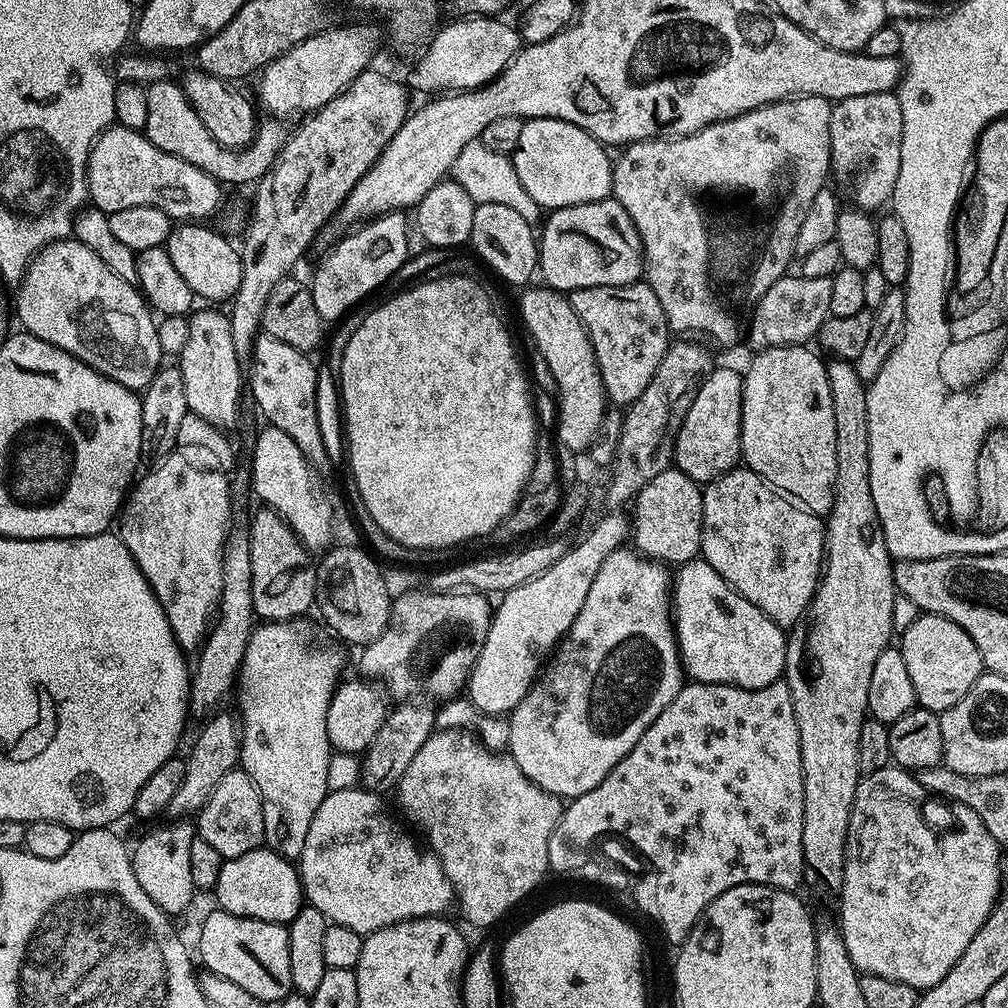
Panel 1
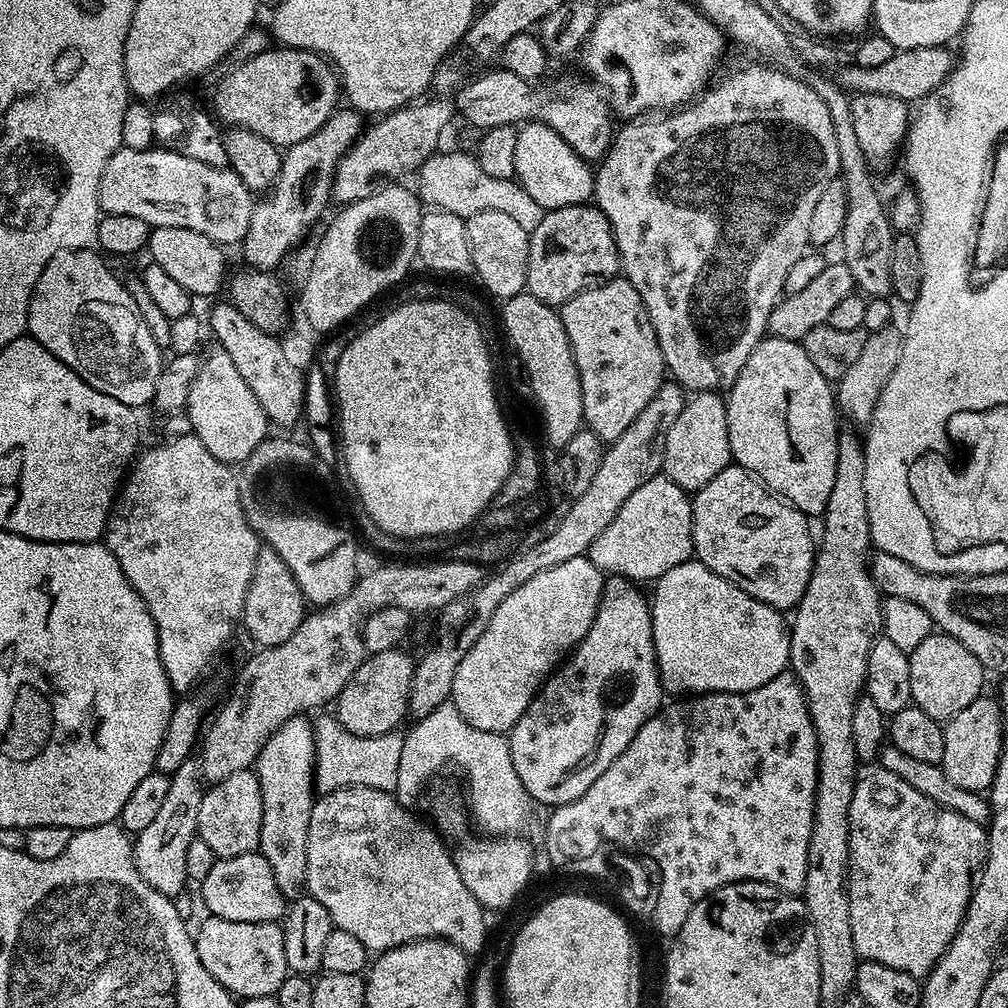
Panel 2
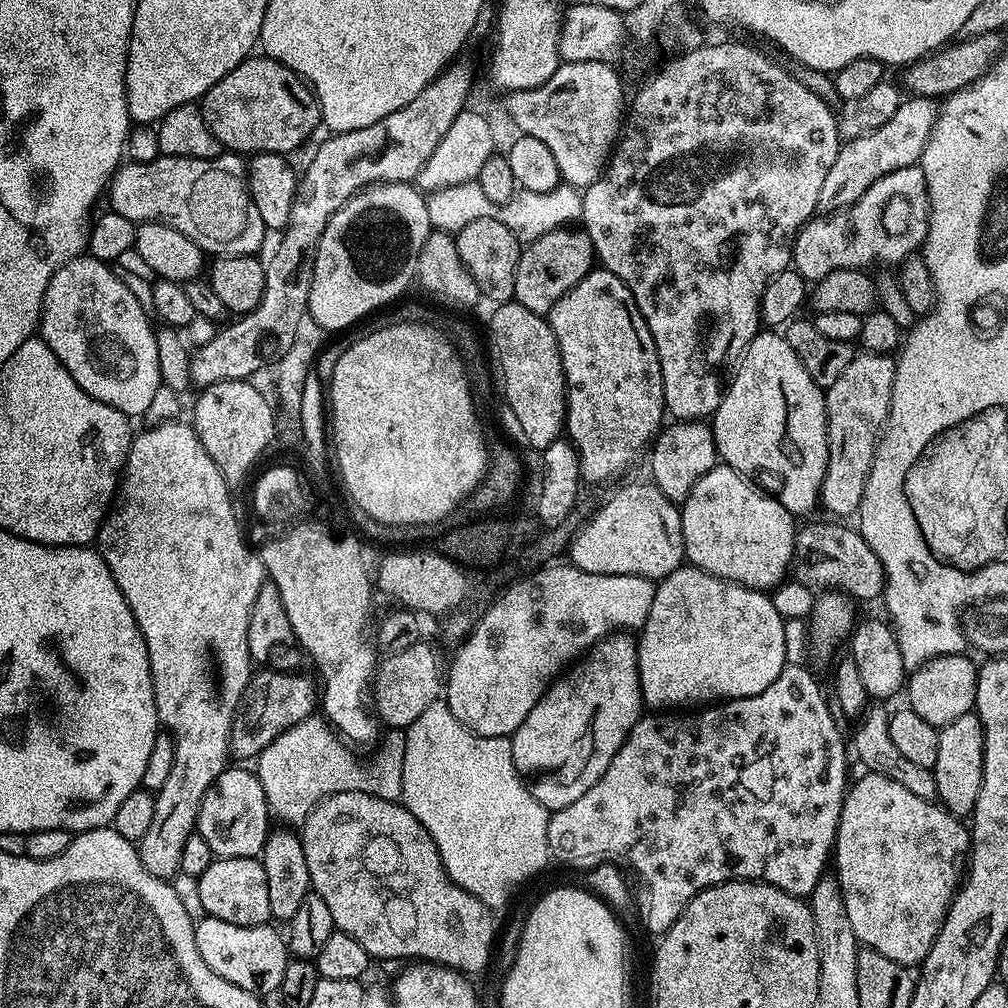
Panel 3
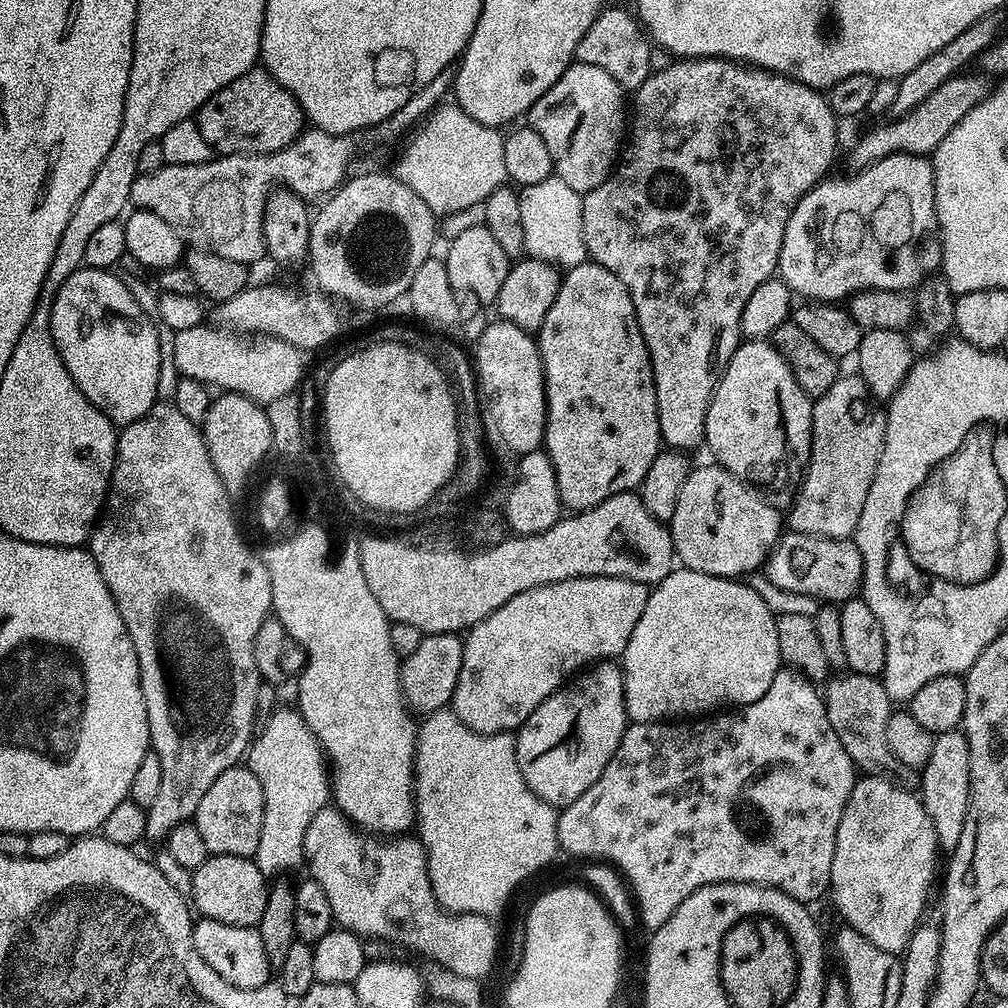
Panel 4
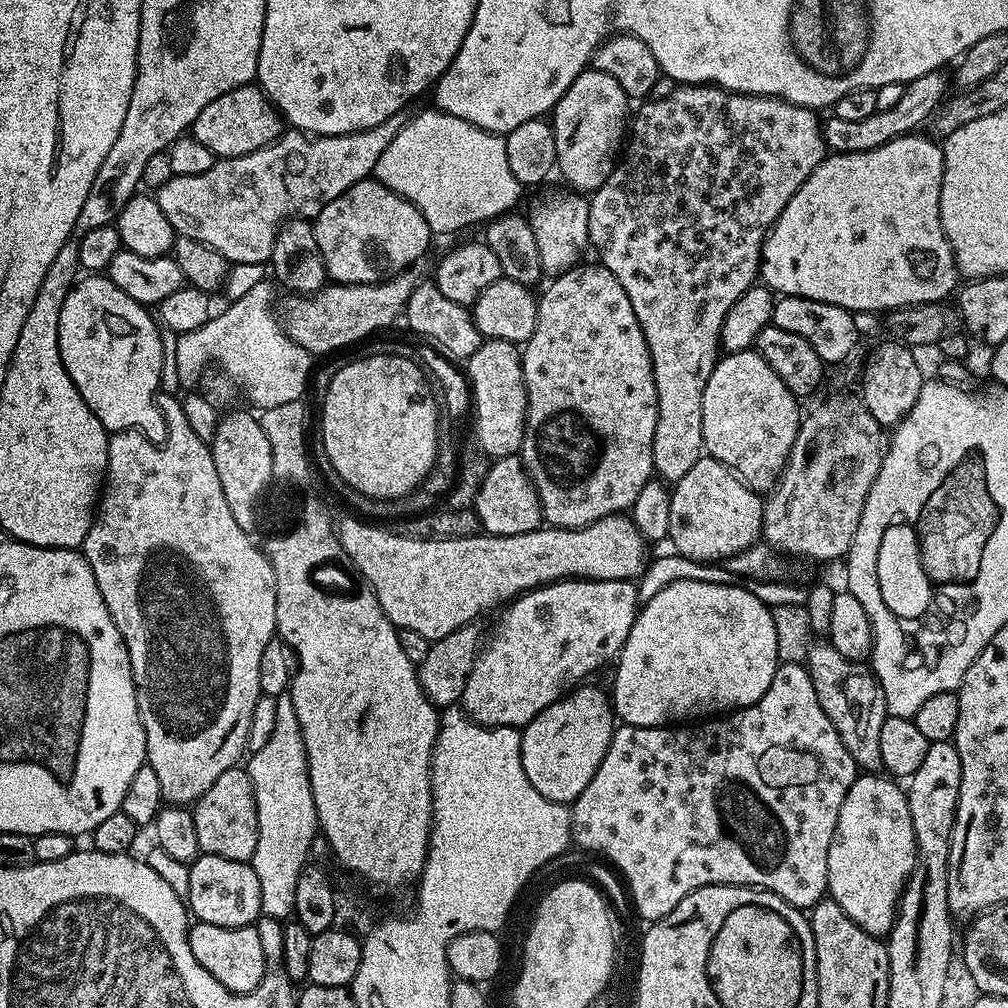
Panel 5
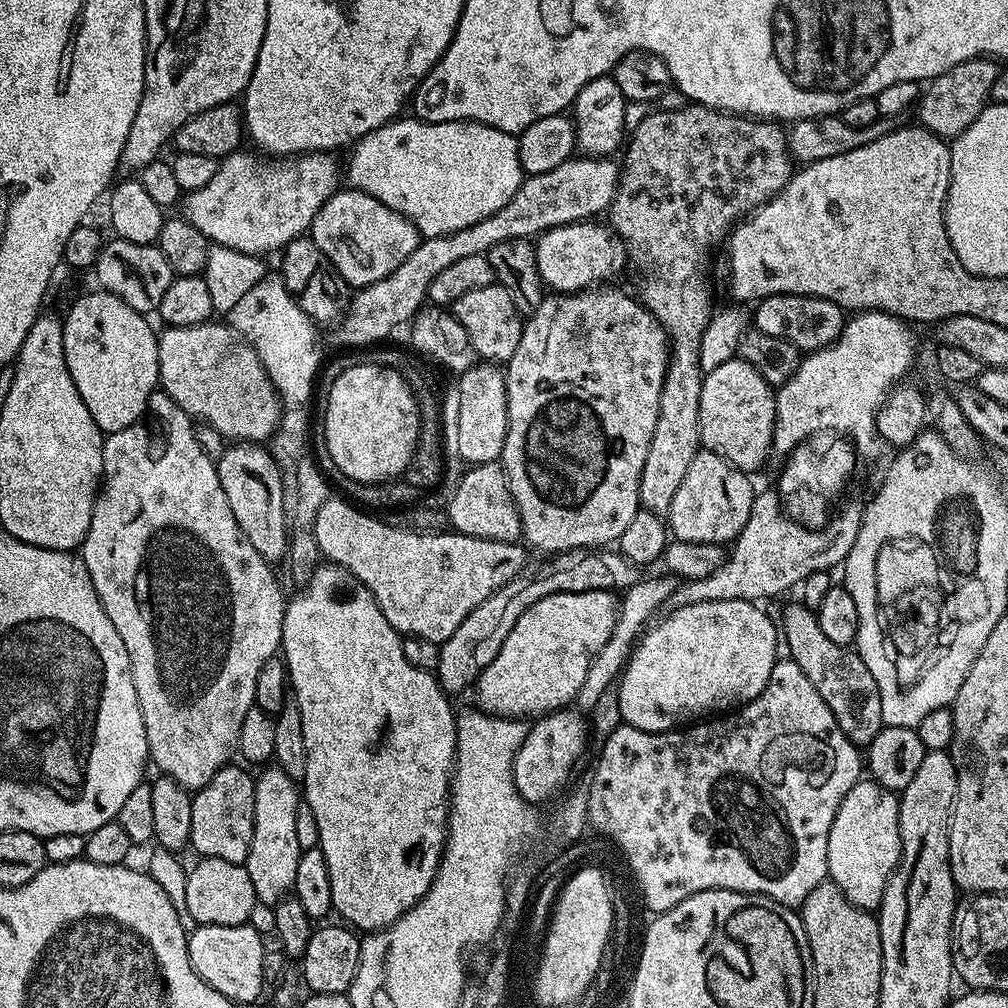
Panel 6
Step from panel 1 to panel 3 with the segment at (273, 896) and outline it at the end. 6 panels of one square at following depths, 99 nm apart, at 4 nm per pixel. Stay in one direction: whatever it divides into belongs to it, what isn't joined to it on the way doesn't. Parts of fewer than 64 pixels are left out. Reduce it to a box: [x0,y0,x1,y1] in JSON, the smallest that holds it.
[195,858,272,926]

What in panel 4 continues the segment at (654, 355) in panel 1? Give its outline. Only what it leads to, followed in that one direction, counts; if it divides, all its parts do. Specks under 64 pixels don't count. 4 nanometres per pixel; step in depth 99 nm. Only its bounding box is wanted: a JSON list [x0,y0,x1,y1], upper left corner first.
[538,262,662,510]

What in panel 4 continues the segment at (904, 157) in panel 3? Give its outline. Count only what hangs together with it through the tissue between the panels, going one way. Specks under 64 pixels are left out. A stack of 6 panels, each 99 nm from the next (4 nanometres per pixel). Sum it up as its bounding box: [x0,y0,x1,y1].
[852,75,994,168]

